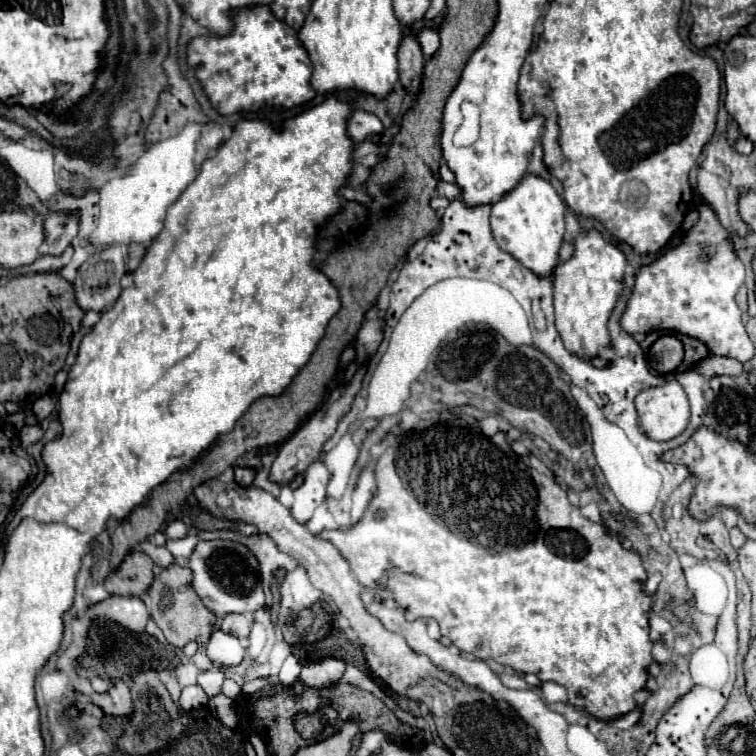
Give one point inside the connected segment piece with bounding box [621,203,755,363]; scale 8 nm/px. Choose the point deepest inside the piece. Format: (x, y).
(691, 289)

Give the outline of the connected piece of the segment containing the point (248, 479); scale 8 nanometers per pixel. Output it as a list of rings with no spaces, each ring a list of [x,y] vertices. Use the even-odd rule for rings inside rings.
[[[235,467],[233,471],[235,471],[235,481],[237,481],[239,485],[247,487],[247,485],[251,485],[251,483],[253,483],[255,469],[251,469],[251,467]]]

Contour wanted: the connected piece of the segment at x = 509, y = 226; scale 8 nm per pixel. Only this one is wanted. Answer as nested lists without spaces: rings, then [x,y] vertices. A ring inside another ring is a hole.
[[[525,175],[519,187],[491,205],[491,231],[495,243],[531,269],[537,277],[553,277],[559,265],[559,249],[565,233],[565,205],[551,183]]]

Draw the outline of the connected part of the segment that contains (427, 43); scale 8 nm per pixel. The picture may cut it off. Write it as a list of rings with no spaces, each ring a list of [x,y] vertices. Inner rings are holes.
[[[421,27],[421,31],[417,33],[417,41],[421,45],[421,51],[423,51],[425,59],[429,59],[439,49],[439,35],[431,27]]]

